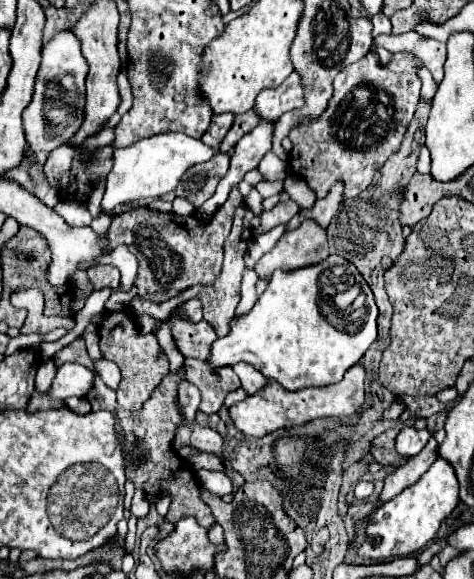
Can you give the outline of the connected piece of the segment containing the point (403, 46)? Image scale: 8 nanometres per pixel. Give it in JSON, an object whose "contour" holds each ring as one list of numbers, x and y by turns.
{"contour":[[414,31,404,33,404,35,380,35,374,39,376,45,382,45,384,49,396,53,396,51,414,51,414,55,418,55,418,59,422,59,424,67,430,69,430,73,434,75,434,81,440,83,444,77,444,61,446,61,446,45,430,39,430,37,422,37]]}

